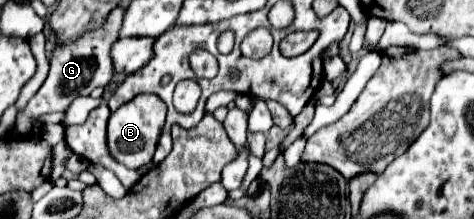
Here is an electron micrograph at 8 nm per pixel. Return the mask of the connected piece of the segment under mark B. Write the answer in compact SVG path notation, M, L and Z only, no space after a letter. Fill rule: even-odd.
M137 95L133 101L125 103L121 109L111 113L107 123L107 147L115 161L129 169L139 169L153 159L155 145L159 139L161 125L165 121L165 105L157 95Z

